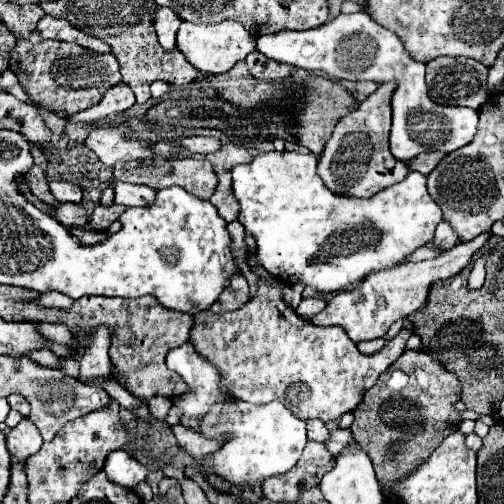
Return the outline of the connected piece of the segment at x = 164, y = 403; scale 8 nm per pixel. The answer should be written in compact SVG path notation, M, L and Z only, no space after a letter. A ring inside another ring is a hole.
M156 396L156 398L150 398L148 404L150 404L152 416L154 416L156 420L164 422L166 416L168 416L168 410L170 410L170 406L172 406L172 400L168 400L168 398L164 398L164 396Z

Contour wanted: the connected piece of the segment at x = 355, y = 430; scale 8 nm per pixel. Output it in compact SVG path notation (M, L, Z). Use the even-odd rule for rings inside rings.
M406 350L354 408L354 422L350 426L354 440L364 446L366 454L370 456L376 478L388 502L398 502L398 498L392 494L392 482L396 482L396 478L404 478L404 474L410 474L410 470L416 470L416 466L420 466L420 462L426 462L432 450L436 450L436 446L440 446L440 442L448 438L448 434L460 428L462 416L454 410L460 394L460 380L452 372L444 370L440 362L436 362L422 350ZM396 370L408 376L408 392L394 392L388 386L388 380ZM392 442L398 442L396 454L388 454L384 450Z

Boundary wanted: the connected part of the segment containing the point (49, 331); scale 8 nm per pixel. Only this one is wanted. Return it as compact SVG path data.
M36 324L36 328L42 332L42 336L46 336L48 340L54 340L58 344L64 344L68 348L76 348L70 330L64 324Z

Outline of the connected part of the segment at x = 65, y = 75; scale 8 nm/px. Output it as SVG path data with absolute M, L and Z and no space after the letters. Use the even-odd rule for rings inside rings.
M32 32L12 48L10 70L16 74L18 84L30 96L32 104L60 114L62 118L96 106L106 90L122 82L120 64L114 54L98 54L72 42L44 40L38 32Z

